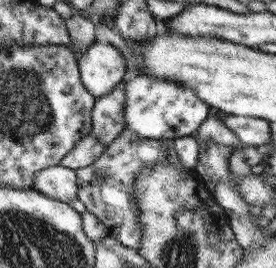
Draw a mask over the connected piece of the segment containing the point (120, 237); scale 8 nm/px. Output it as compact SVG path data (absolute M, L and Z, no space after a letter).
M124 127L118 136L105 146L100 156L92 164L84 165L75 171L78 182L77 200L82 202L85 211L91 213L106 228L108 235L126 248L140 248L142 230L138 222L140 211L134 203L136 176L142 168L150 168L154 163L164 160L166 139L152 140L140 138L135 132Z

